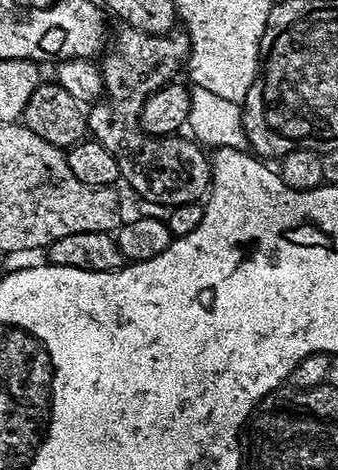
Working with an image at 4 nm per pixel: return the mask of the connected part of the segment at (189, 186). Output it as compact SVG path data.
M128 26L120 30L113 52L106 51L99 60L105 90L103 99L88 109L88 131L115 154L121 180L129 183L141 200L159 202L169 209L196 204L211 187L211 160L206 149L192 139L184 140L181 134L149 136L140 126L141 108L149 96L170 83L188 61L189 33L174 30L168 36L152 36Z

